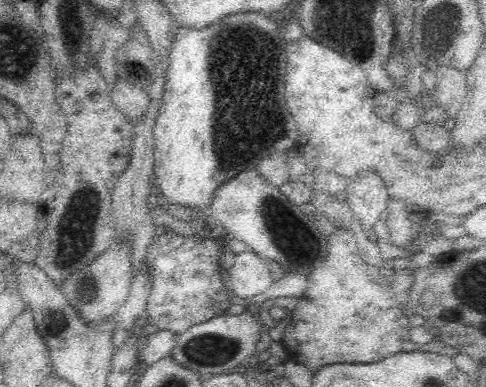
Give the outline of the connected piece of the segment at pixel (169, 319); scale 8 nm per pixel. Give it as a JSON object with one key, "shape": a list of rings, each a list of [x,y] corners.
{"shape":[[[168,231],[156,236],[148,246],[143,263],[149,266],[152,287],[145,312],[149,322],[159,330],[186,332],[194,324],[224,314],[232,303],[220,262],[223,244],[218,244],[218,240],[194,240]]]}

